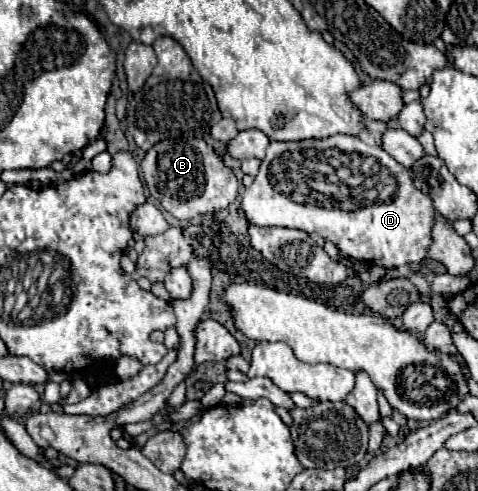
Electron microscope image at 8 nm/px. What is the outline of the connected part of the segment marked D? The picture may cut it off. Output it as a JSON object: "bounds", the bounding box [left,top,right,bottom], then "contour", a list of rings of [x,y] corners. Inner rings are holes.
{"bounds":[240,134,436,268],"contour":[[[336,134],[322,140],[310,138],[298,142],[270,142],[254,184],[244,190],[244,204],[240,202],[240,214],[246,218],[248,224],[254,226],[296,228],[308,234],[316,232],[356,260],[374,262],[384,268],[398,268],[404,264],[420,264],[426,258],[430,228],[436,210],[432,208],[432,200],[428,198],[428,194],[420,194],[420,190],[412,186],[410,170],[400,166],[380,146],[366,144],[358,136]],[[314,176],[322,176],[320,180],[326,182],[326,188],[316,188],[316,184],[308,184],[308,178],[316,180]]]}

